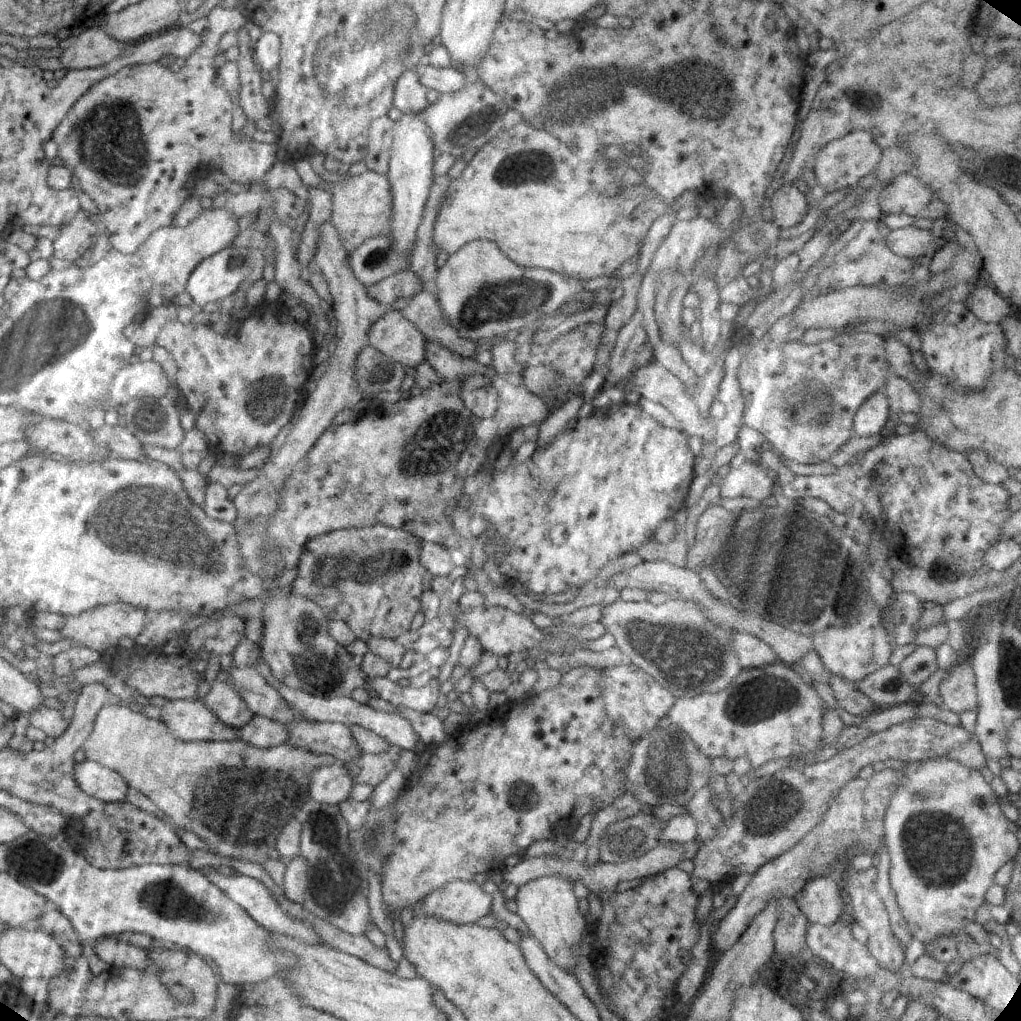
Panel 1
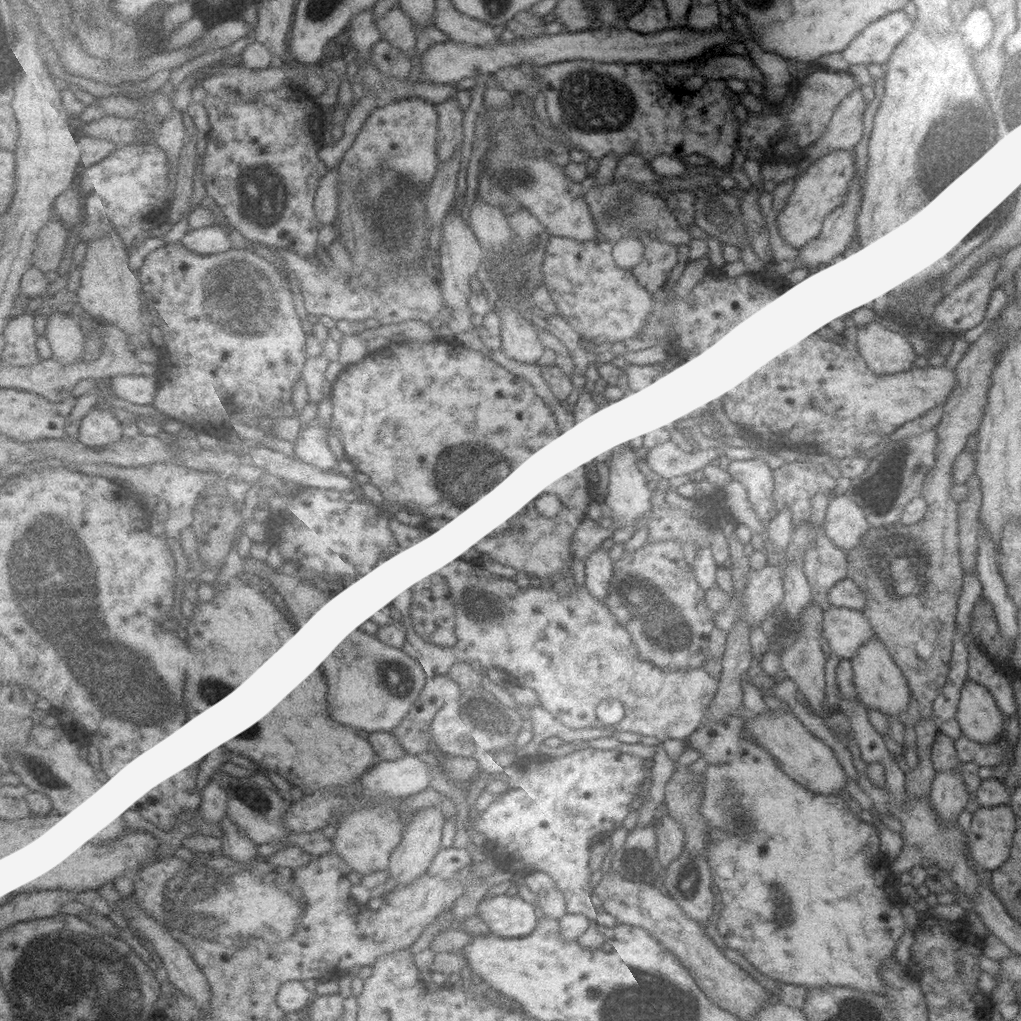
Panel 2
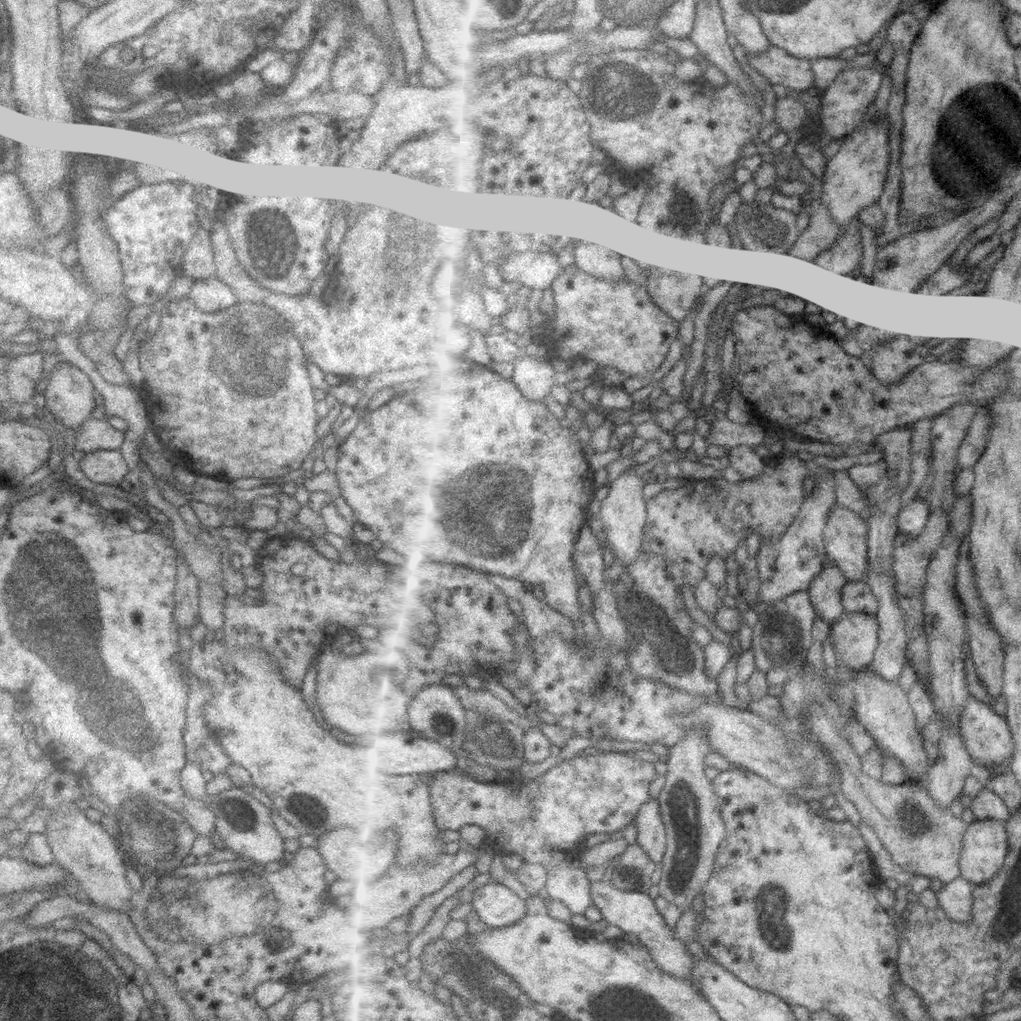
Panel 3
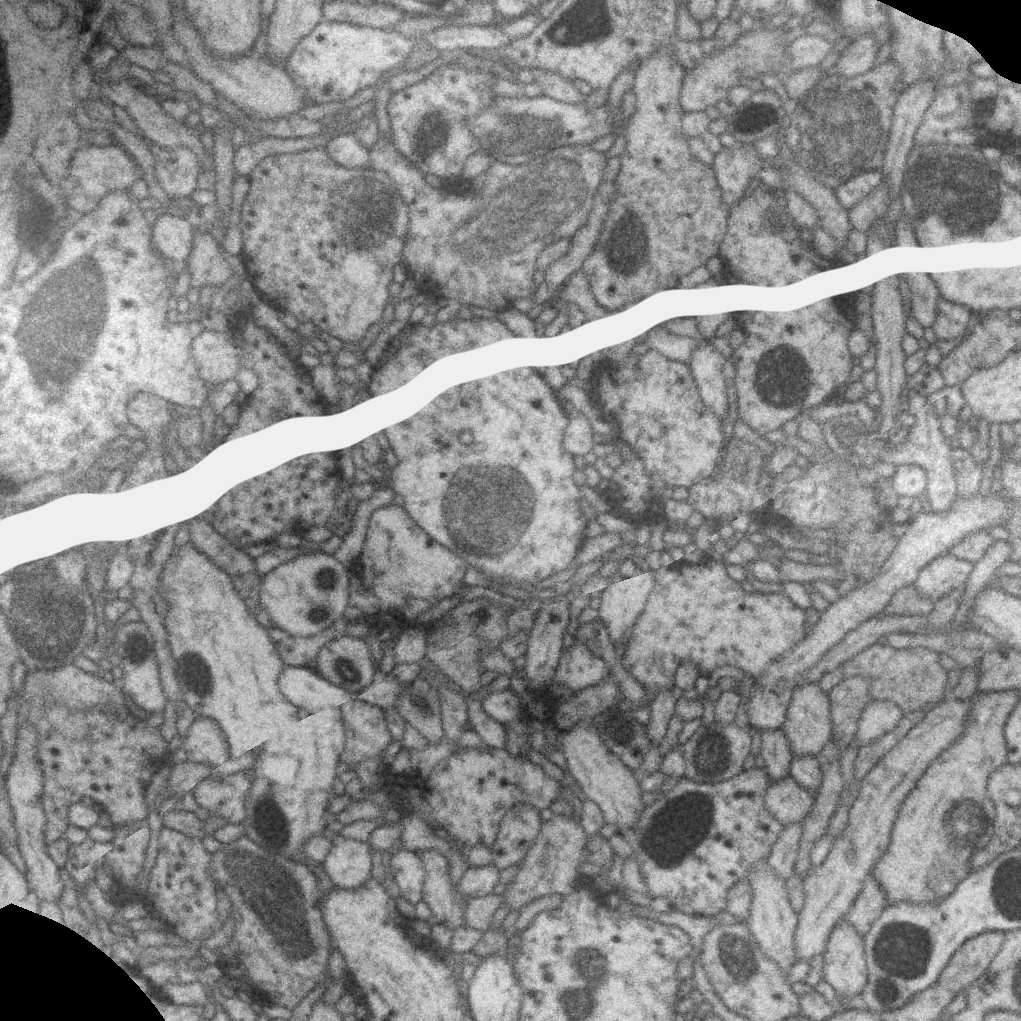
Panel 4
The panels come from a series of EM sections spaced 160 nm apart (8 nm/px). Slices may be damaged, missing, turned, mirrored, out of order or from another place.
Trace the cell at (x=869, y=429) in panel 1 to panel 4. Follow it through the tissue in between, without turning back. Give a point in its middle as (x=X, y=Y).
(x=346, y=151)

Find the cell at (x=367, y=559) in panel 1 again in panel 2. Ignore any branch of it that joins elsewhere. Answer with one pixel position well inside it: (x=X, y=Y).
(x=654, y=594)

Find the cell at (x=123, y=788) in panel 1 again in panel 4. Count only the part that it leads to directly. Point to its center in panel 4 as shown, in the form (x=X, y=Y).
(x=845, y=970)

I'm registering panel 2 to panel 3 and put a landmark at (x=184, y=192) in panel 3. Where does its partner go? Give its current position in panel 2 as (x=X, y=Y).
(x=175, y=148)

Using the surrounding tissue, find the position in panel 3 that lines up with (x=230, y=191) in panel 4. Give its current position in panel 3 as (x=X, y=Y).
(x=126, y=398)

